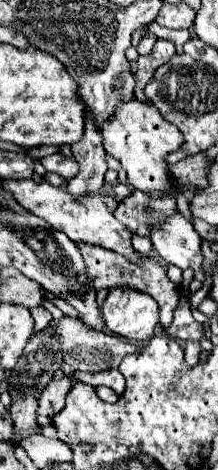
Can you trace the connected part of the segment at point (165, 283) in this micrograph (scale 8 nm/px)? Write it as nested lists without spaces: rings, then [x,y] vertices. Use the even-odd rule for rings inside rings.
[[[82,241],[78,243],[82,257],[86,261],[86,273],[90,277],[90,281],[94,283],[96,289],[100,287],[134,287],[138,291],[148,293],[150,297],[154,297],[158,301],[160,307],[160,325],[166,327],[172,321],[172,311],[178,305],[178,289],[176,285],[168,279],[166,269],[160,261],[152,259],[152,257],[142,257],[142,263],[130,263],[126,257],[120,257],[118,253],[112,253],[108,249],[100,249],[100,247],[92,247],[92,245],[84,245]]]

